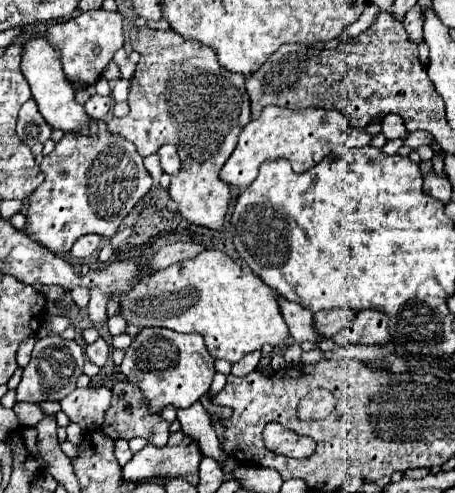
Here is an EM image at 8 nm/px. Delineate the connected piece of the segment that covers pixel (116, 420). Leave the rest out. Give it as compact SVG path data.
M119 380L113 384L113 400L111 400L111 408L105 414L103 434L107 434L113 440L117 440L117 438L131 440L135 436L141 436L149 444L161 448L167 444L167 438L169 438L169 422L163 420L161 416L151 416L149 408L143 402L143 394L135 384L127 382L127 380Z

